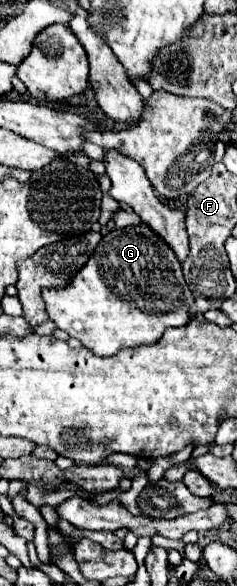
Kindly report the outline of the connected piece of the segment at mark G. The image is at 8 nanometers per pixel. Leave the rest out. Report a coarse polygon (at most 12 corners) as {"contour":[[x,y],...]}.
{"contour":[[109,231],[49,319],[103,357],[191,321],[177,255]]}

